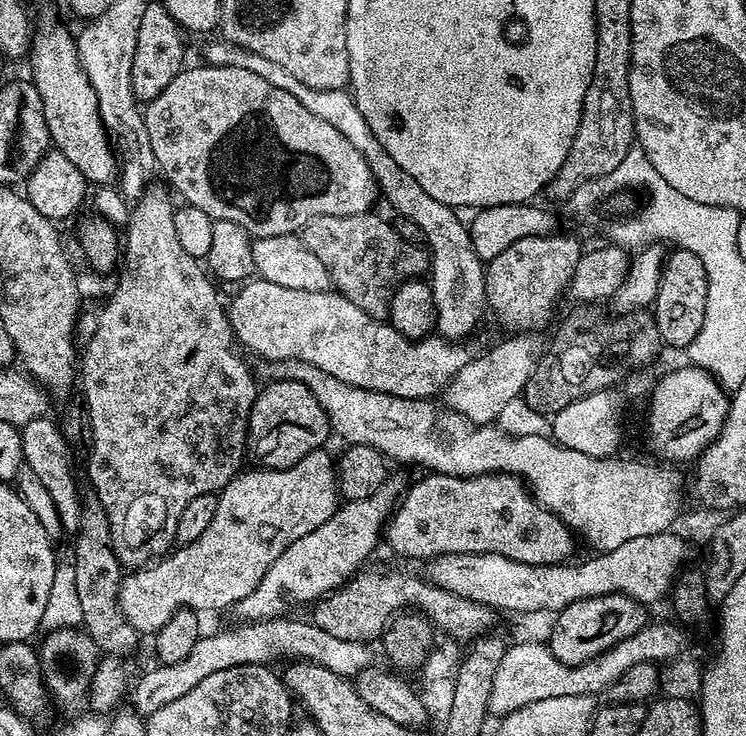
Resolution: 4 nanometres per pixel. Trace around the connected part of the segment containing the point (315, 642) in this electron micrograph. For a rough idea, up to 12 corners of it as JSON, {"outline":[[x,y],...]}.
{"outline":[[281,614],[201,635],[135,681],[147,718],[230,666],[288,656],[355,678],[367,643]]}

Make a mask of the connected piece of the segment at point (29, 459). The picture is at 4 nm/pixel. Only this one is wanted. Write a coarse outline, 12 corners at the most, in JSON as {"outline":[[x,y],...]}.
{"outline":[[47,415],[20,429],[25,465],[38,474],[65,533],[82,495],[73,449]]}

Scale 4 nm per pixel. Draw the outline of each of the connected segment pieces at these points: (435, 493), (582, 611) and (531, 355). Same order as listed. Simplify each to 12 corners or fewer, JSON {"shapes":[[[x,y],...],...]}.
{"shapes":[[[424,474],[386,525],[408,560],[573,559],[518,476]],[[615,592],[555,613],[558,662],[593,660],[649,623]],[[512,334],[469,359],[442,393],[488,426],[521,399],[542,355],[536,334]]]}

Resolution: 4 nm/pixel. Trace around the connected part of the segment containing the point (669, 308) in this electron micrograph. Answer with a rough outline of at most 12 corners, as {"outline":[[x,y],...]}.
{"outline":[[688,248],[665,255],[650,311],[687,350],[706,318],[708,275]]}

